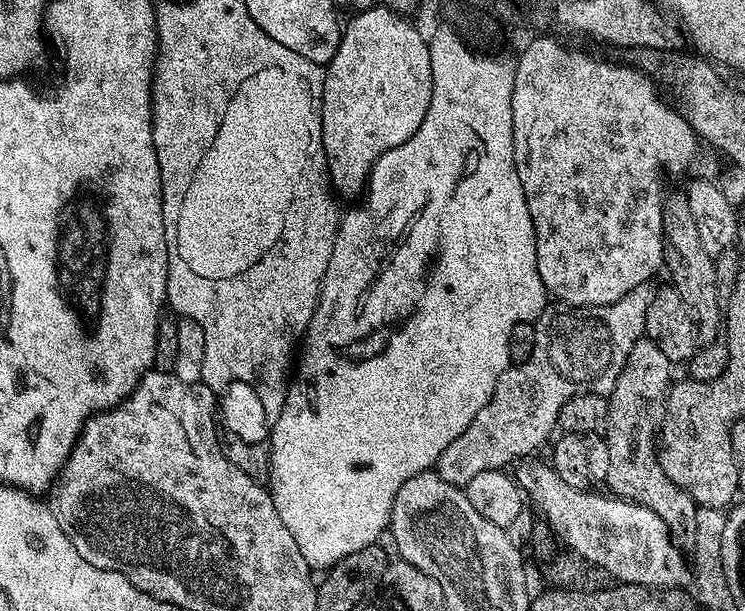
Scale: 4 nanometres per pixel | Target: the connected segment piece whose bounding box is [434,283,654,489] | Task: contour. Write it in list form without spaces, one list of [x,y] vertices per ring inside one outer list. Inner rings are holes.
[[[651,283],[634,286],[630,294],[618,298],[618,302],[610,302],[602,306],[586,306],[574,308],[570,304],[553,303],[542,310],[536,319],[536,337],[534,350],[530,358],[521,364],[510,366],[498,378],[498,386],[494,386],[494,394],[490,394],[490,402],[474,414],[474,422],[442,450],[442,454],[435,462],[434,471],[455,488],[463,489],[482,470],[507,469],[521,458],[533,455],[535,448],[549,443],[548,435],[557,431],[556,419],[562,406],[583,392],[593,392],[599,396],[607,396],[614,390],[614,382],[618,382],[618,374],[622,374],[622,366],[626,366],[626,358],[638,342],[645,335],[646,310],[650,308],[652,293]]]

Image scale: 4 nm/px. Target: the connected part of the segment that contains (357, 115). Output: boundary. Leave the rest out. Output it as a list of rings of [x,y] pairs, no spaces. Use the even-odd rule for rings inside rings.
[[[377,6],[366,10],[365,12],[356,12],[353,20],[349,24],[343,25],[338,42],[338,50],[332,55],[332,60],[326,65],[324,73],[324,93],[322,94],[322,146],[328,159],[328,176],[332,180],[332,187],[341,197],[356,196],[365,191],[368,183],[368,175],[372,172],[372,164],[386,150],[394,146],[402,146],[402,142],[409,140],[422,126],[422,118],[426,118],[426,110],[430,110],[430,98],[434,90],[432,81],[432,71],[430,70],[430,50],[425,33],[420,33],[414,25],[411,24],[407,15],[395,12],[392,8]]]

